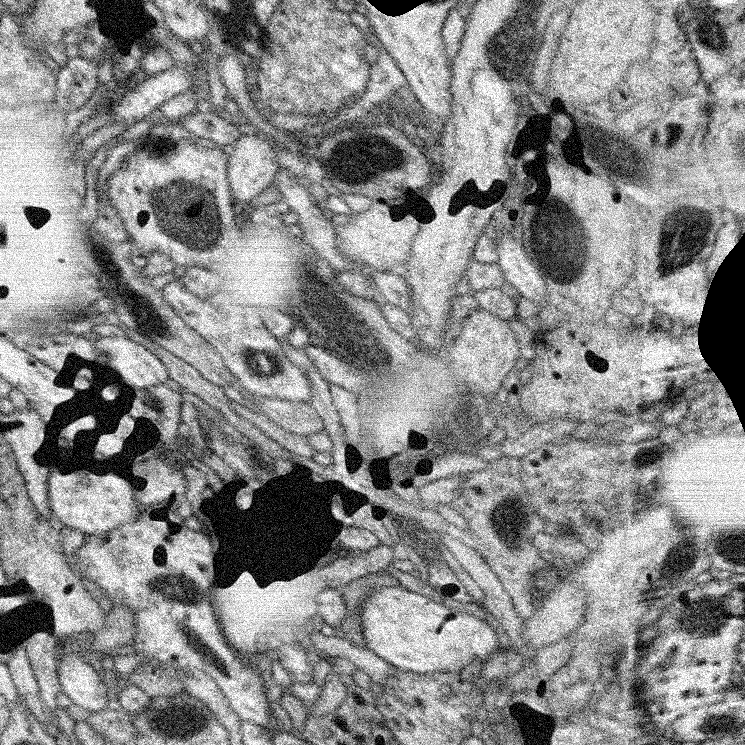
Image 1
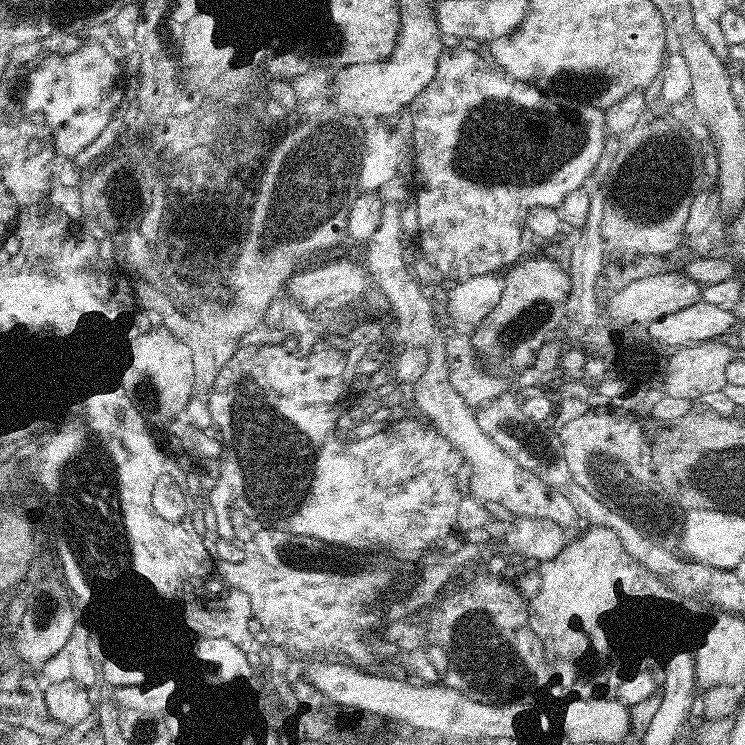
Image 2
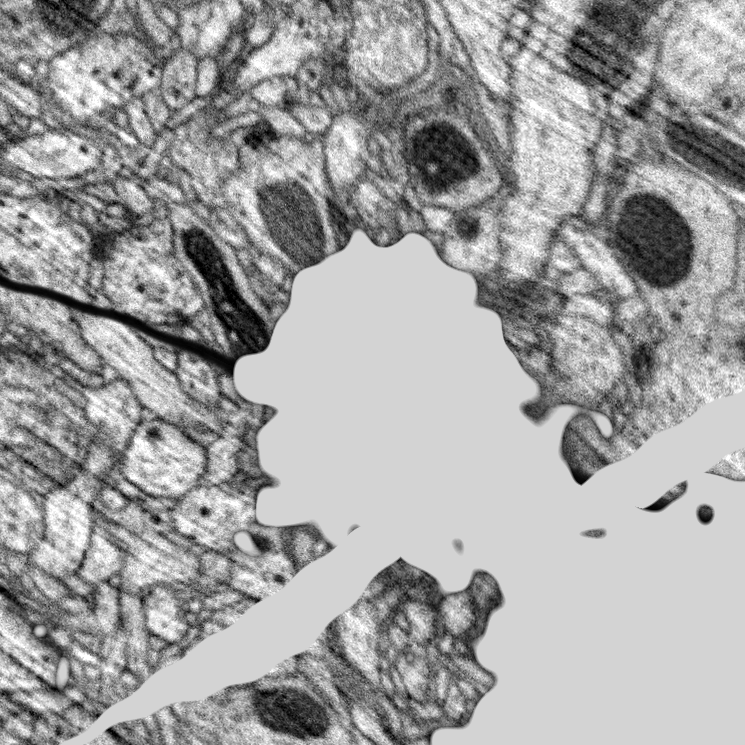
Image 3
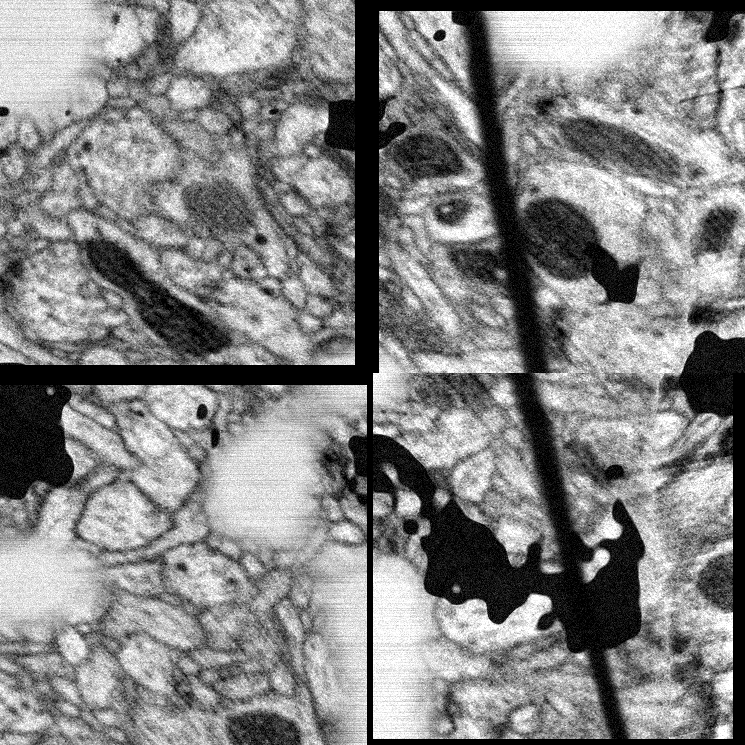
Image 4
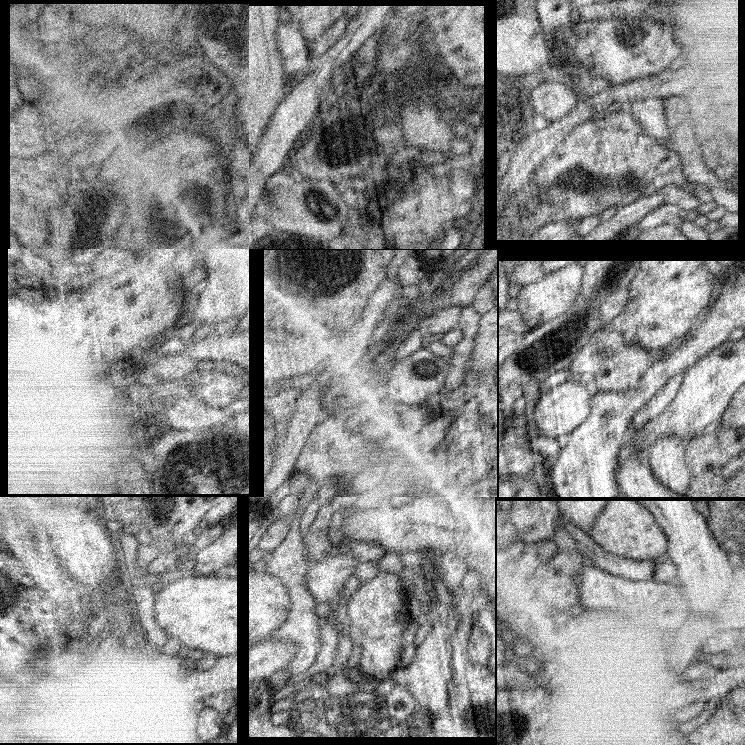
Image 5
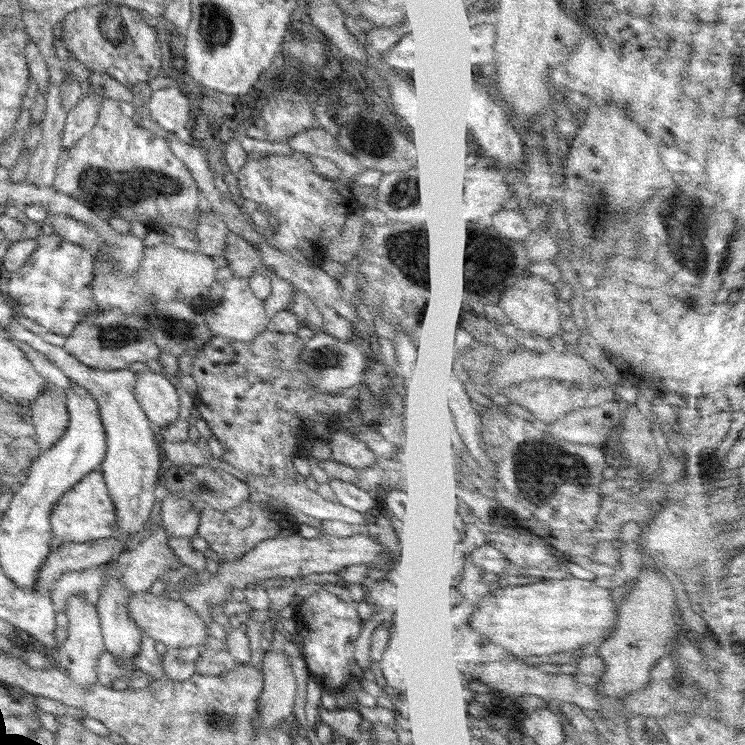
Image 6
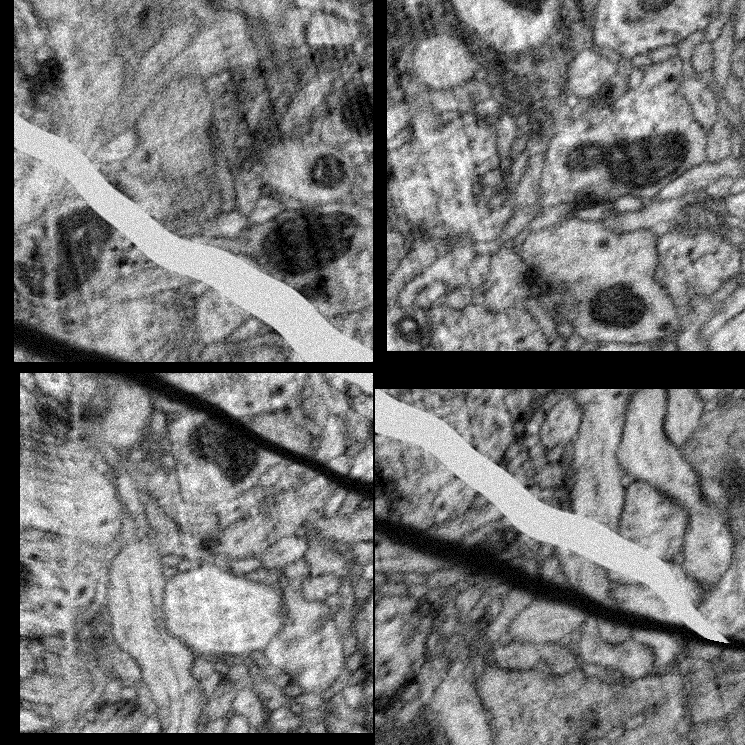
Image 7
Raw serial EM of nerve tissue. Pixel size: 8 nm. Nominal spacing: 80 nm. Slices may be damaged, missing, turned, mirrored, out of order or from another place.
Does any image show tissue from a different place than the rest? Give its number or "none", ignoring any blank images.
2

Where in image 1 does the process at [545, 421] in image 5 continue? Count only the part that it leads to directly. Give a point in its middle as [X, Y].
[121, 364]

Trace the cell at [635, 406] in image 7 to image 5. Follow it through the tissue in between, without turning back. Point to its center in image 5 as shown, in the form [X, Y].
[705, 570]

